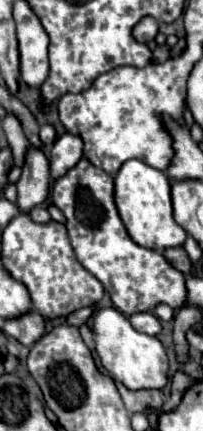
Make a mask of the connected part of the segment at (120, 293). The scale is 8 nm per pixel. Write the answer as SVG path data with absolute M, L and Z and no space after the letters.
M81 158L67 174L55 180L51 190L51 202L67 218L67 232L69 232L73 250L77 254L77 260L103 284L103 288L109 292L117 310L131 316L135 312L151 312L159 302L165 302L171 308L181 308L187 302L185 276L177 272L173 266L169 266L169 262L163 258L161 252L143 248L129 238L113 202L113 178L105 170L93 166L87 158Z

